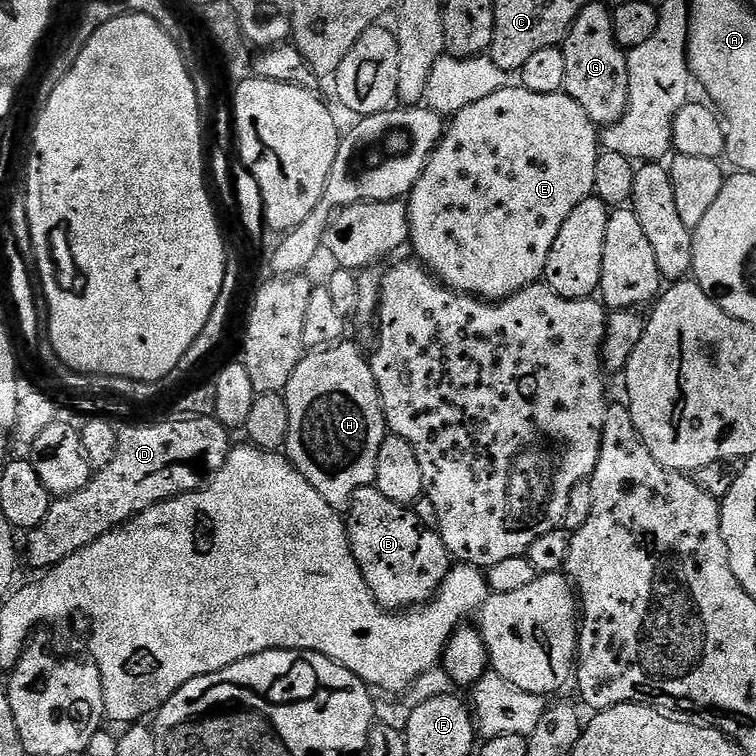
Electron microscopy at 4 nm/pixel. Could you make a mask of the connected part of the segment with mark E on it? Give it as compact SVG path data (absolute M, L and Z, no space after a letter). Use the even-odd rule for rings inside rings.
M509 86L490 94L490 98L482 98L482 102L474 102L474 106L466 106L466 110L457 112L451 117L446 131L432 157L426 162L418 182L412 187L407 197L408 235L410 248L413 248L415 259L423 264L437 280L453 292L463 292L465 296L479 296L481 300L495 302L505 300L532 284L541 283L546 270L546 258L550 258L550 249L554 247L554 238L558 238L558 230L562 230L562 222L570 218L574 206L582 199L580 192L580 120L582 113L574 98L565 96L563 91L554 94L534 94L522 86Z

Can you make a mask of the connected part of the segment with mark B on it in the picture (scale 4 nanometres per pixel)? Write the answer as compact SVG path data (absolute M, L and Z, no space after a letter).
M375 486L354 490L346 523L354 562L358 562L366 586L384 608L407 610L428 603L454 567L439 531L423 524L411 507L390 502Z

